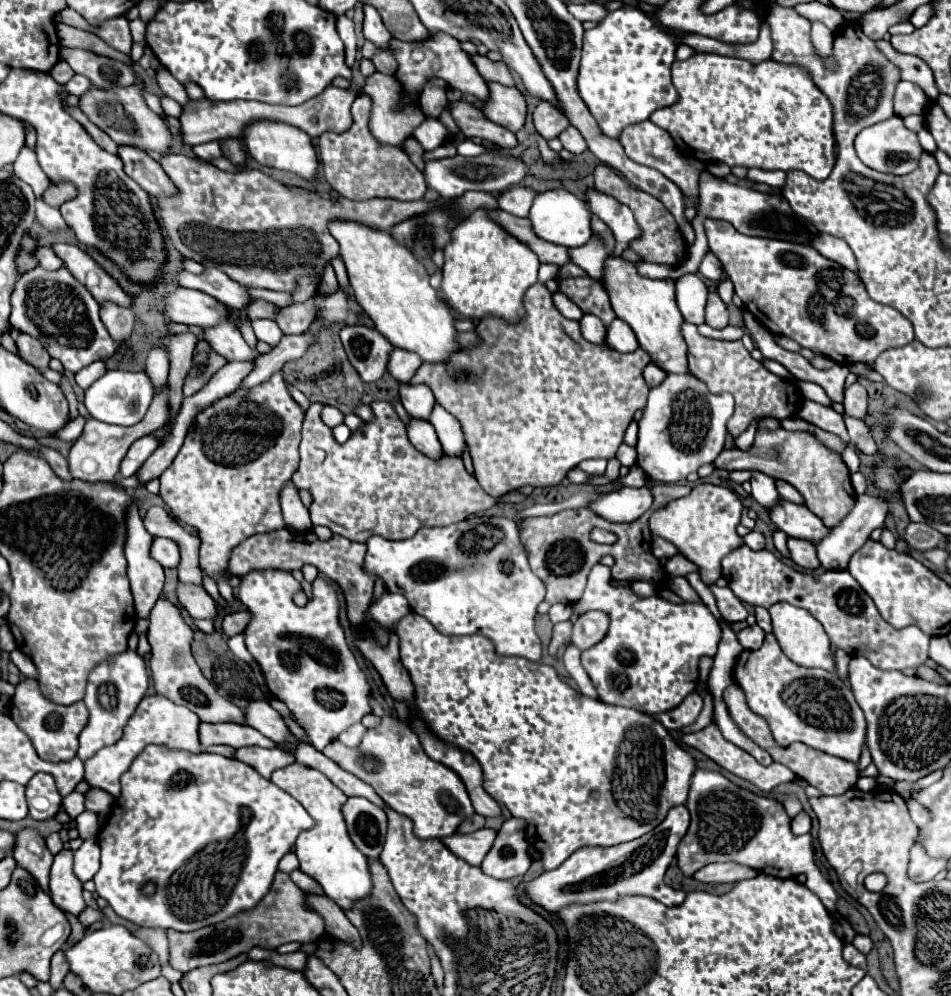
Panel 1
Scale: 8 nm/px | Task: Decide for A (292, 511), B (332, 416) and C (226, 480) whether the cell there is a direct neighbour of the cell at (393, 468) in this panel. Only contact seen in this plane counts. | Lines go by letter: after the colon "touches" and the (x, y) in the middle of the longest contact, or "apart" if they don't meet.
A: touches (310, 517)
B: touches (321, 418)
C: touches (298, 447)

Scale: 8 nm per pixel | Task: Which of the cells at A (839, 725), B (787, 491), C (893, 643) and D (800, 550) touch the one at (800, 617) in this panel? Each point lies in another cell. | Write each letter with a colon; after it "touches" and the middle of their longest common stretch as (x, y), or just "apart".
A: touches (795, 662)
B: apart
C: touches (811, 614)
D: apart

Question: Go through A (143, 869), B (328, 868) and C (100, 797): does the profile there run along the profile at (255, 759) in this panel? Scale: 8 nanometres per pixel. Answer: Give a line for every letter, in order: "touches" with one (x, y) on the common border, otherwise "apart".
A: touches (251, 768)
B: touches (281, 767)
C: apart

